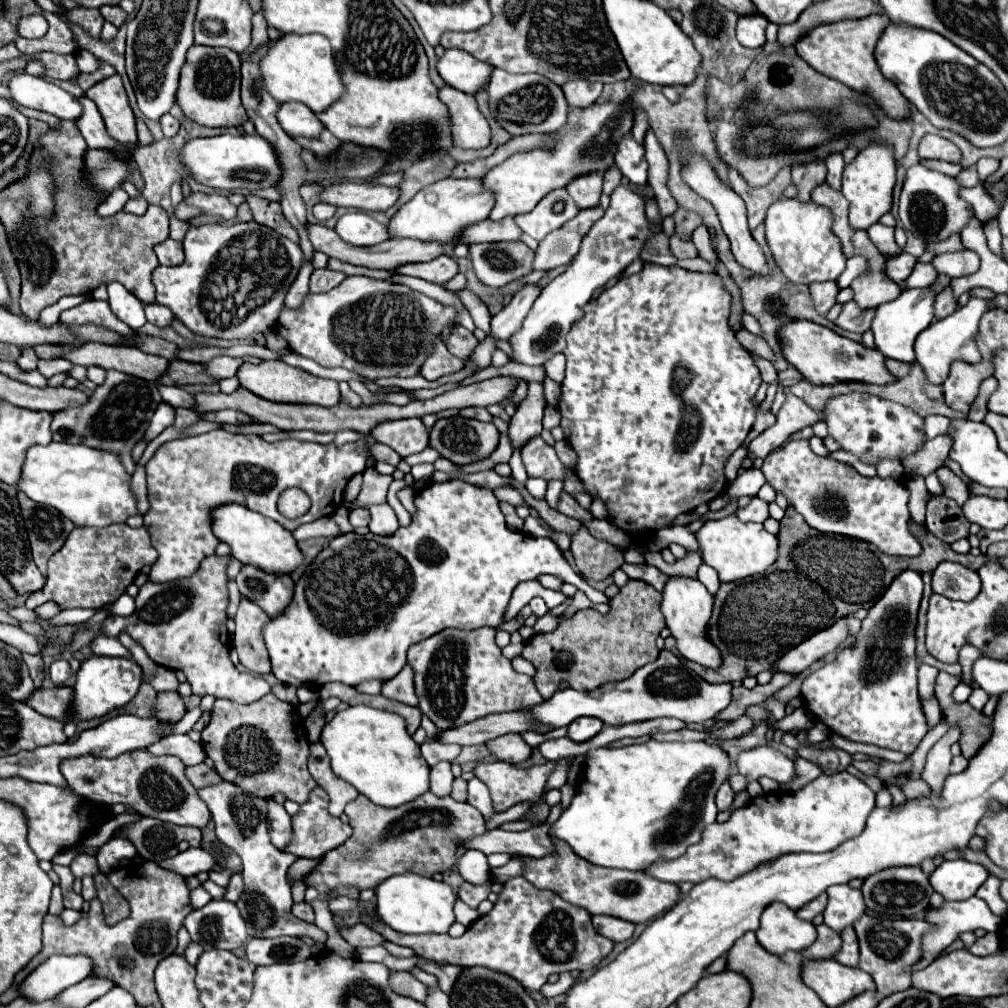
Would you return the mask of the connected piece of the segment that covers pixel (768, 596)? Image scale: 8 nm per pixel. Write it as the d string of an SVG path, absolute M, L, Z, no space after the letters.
M787 508L779 524L777 560L759 576L721 584L715 594L707 636L721 652L721 666L715 670L703 668L701 664L680 655L673 636L665 638L665 648L707 682L741 682L747 676L757 676L763 670L771 670L771 664L775 664L783 652L789 652L791 646L829 628L835 620L859 608L871 608L887 590L891 580L907 568L917 572L933 572L939 562L951 560L979 570L985 562L985 556L959 554L951 550L951 546L933 536L925 524L917 524L915 520L911 520L911 532L919 538L923 552L913 558L891 558L869 542L815 532L807 526L799 512L795 512L795 508Z

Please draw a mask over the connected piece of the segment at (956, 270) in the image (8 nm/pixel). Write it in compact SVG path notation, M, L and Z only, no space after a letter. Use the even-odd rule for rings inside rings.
M959 250L953 254L939 254L931 262L939 274L949 278L969 276L979 270L979 256L973 250Z

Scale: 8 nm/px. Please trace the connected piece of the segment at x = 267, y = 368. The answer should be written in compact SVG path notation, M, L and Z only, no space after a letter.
M263 360L259 364L241 364L237 370L237 378L243 388L251 390L253 394L275 400L275 402L299 402L299 404L319 404L319 406L335 406L339 404L339 386L335 380L325 380L311 376L301 368L293 368L283 360Z

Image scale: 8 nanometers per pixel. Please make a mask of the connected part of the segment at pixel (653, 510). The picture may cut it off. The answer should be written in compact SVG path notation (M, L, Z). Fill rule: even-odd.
M643 264L643 270L639 274L633 274L629 278L619 280L615 286L607 288L599 294L597 300L587 304L585 316L577 320L571 326L571 332L567 334L567 346L563 350L567 358L565 368L565 380L561 382L561 400L559 400L559 412L561 412L561 428L565 432L567 442L577 452L577 476L585 486L585 492L591 496L599 496L609 510L611 522L619 528L623 528L629 536L635 540L635 532L639 536L651 536L659 528L671 524L675 516L695 510L703 502L711 502L715 496L719 496L725 486L727 478L723 474L723 466L727 458L743 444L745 436L755 424L757 418L757 404L753 402L761 376L759 368L753 360L753 356L739 344L735 332L729 326L729 314L731 314L731 294L725 290L723 280L719 274L711 272L691 272L679 266L659 266L659 264ZM683 366L689 370L689 378L677 378L675 368Z

